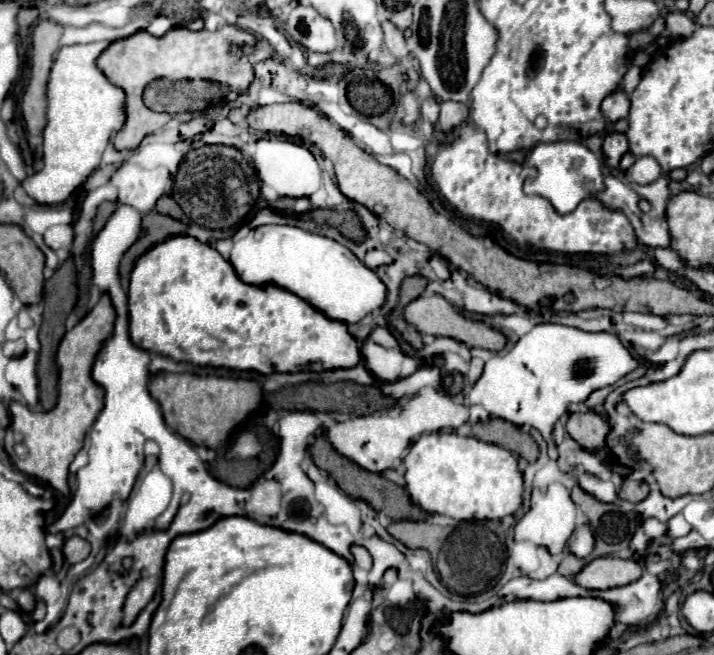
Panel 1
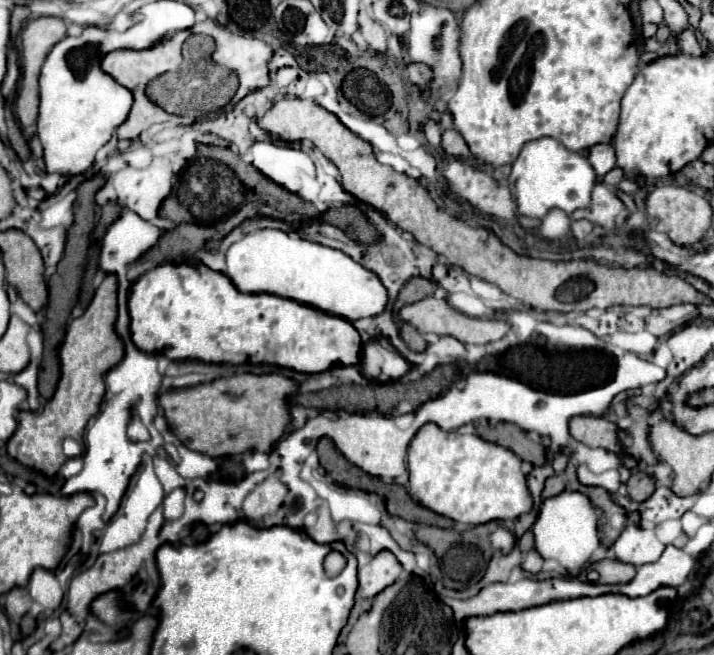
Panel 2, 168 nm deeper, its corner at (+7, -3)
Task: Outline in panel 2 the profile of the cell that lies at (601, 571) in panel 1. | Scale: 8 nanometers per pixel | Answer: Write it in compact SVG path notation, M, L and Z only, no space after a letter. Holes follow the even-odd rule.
M599 560L591 564L591 570L597 570L601 574L601 584L625 584L635 576L635 566L623 564L619 560Z

